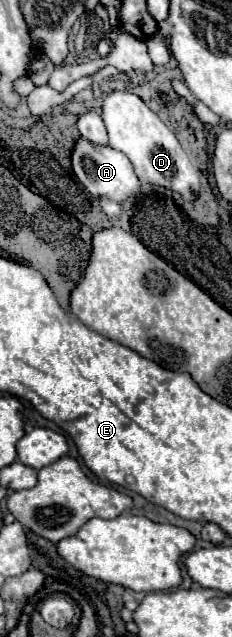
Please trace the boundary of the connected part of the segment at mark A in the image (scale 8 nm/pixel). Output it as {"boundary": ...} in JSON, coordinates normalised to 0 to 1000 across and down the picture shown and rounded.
{"boundary":[[[345,218],[310,237],[310,262],[345,287],[414,309],[457,309],[500,319],[534,319],[552,309],[603,303],[603,284],[569,265],[552,246],[483,231],[414,231],[379,218]]]}

